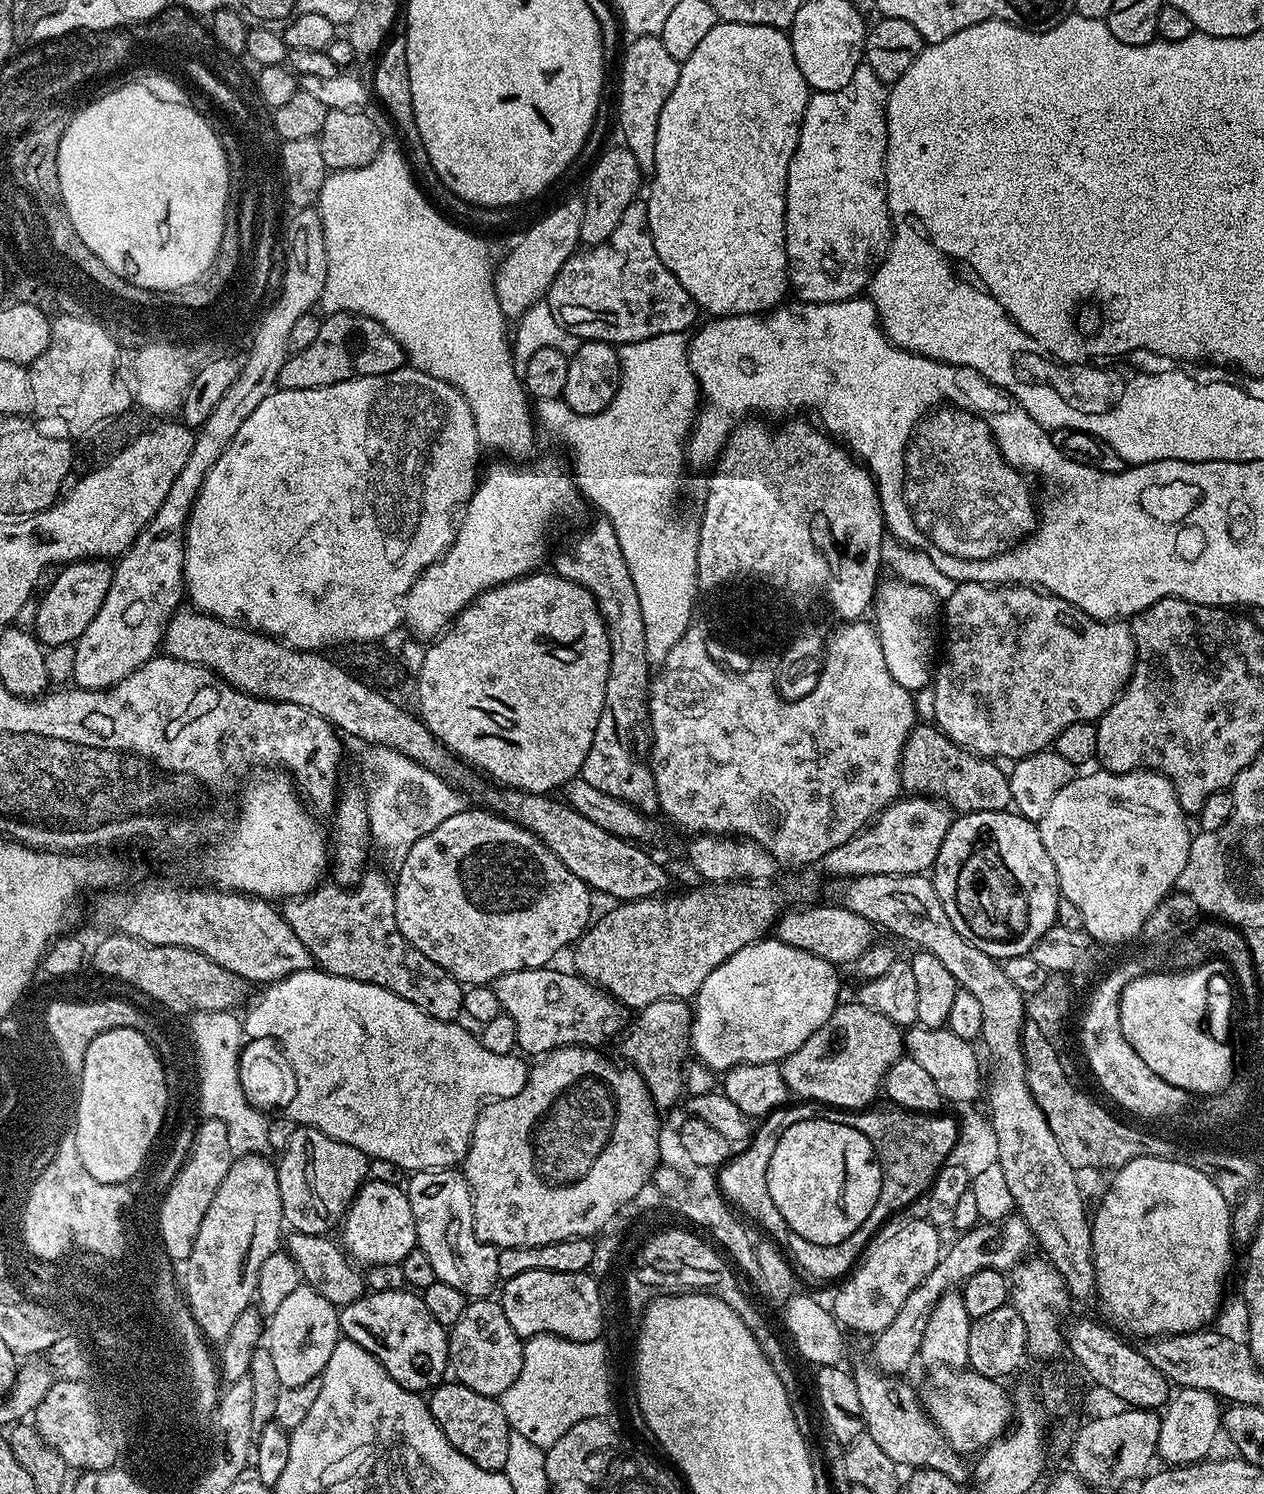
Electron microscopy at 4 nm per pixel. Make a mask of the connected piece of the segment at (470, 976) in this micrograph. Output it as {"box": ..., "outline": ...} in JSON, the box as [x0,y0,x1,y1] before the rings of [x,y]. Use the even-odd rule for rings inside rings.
{"box":[394,810,593,986],"outline":[[[467,810],[454,814],[452,818],[447,818],[440,826],[435,827],[425,837],[420,838],[418,842],[414,842],[399,861],[401,862],[400,873],[394,876],[396,890],[394,894],[394,918],[398,922],[398,930],[402,934],[402,938],[406,938],[406,942],[410,942],[410,946],[414,946],[422,954],[426,954],[426,958],[430,958],[430,962],[438,962],[438,966],[442,966],[442,970],[446,970],[465,986],[474,984],[491,985],[492,981],[497,980],[502,974],[510,974],[514,970],[542,968],[551,965],[555,961],[552,959],[568,943],[569,947],[584,935],[590,921],[593,919],[593,893],[588,885],[582,882],[582,878],[570,874],[570,870],[566,870],[566,866],[562,866],[560,859],[533,832],[528,832],[525,828],[521,828],[519,824],[514,823],[513,820],[498,816],[494,812],[479,811]]]}

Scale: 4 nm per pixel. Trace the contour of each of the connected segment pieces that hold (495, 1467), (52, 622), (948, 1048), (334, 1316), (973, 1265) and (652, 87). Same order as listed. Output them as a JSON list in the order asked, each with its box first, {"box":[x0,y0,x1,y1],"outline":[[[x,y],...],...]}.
[{"box":[427,1382,510,1472],"outline":[[[441,1382],[431,1389],[427,1402],[434,1422],[438,1422],[442,1434],[446,1434],[454,1450],[466,1454],[466,1458],[470,1458],[474,1466],[482,1466],[482,1470],[503,1472],[510,1443],[510,1429],[499,1399],[478,1394],[478,1390],[470,1390],[470,1386],[465,1384]]]},{"box":[34,559,114,649],"outline":[[[107,559],[77,560],[74,564],[63,565],[60,572],[52,580],[52,585],[44,592],[40,605],[36,608],[36,628],[34,635],[41,645],[49,649],[60,644],[73,644],[80,635],[94,622],[94,614],[98,614],[98,606],[106,600],[106,590],[110,590],[110,582],[114,568]]]},{"box":[904,1026,982,1106],"outline":[[[912,1026],[907,1029],[904,1036],[904,1047],[907,1055],[930,1078],[934,1078],[934,1086],[945,1101],[953,1100],[959,1106],[971,1105],[972,1099],[982,1092],[982,1076],[980,1080],[980,1060],[976,1057],[973,1041],[958,1038],[947,1026],[943,1028],[922,1028]]]},{"box":[266,1286,341,1388],"outline":[[[299,1286],[292,1294],[288,1294],[266,1324],[266,1346],[270,1350],[270,1358],[274,1358],[274,1367],[278,1370],[281,1385],[286,1388],[302,1386],[302,1382],[317,1379],[324,1371],[326,1362],[330,1362],[330,1354],[334,1354],[334,1346],[341,1339],[338,1308],[309,1286]]]},{"box":[871,1214,1033,1377],"outline":[[[1019,1214],[1008,1216],[1001,1223],[984,1222],[979,1226],[981,1228],[972,1228],[965,1236],[958,1237],[949,1248],[947,1245],[934,1270],[930,1270],[930,1274],[926,1274],[926,1278],[922,1278],[922,1282],[914,1286],[898,1318],[894,1318],[894,1322],[890,1322],[890,1326],[886,1326],[886,1330],[882,1330],[875,1337],[876,1345],[872,1348],[871,1363],[881,1372],[899,1377],[912,1363],[917,1363],[922,1338],[926,1334],[926,1322],[930,1322],[930,1314],[936,1309],[936,1303],[955,1285],[952,1284],[955,1280],[957,1282],[969,1280],[971,1276],[978,1274],[978,1270],[987,1268],[1007,1273],[1015,1269],[1016,1265],[1029,1255],[1028,1247],[1033,1247],[1032,1231],[1028,1229],[1028,1223]]]},{"box":[620,36,681,174],"outline":[[[637,36],[627,41],[628,49],[620,60],[620,132],[624,135],[623,147],[638,158],[641,173],[648,174],[655,169],[654,146],[658,146],[658,118],[662,114],[662,106],[666,106],[666,98],[678,86],[678,74],[681,61],[670,58],[666,46],[662,46],[659,36]]]}]

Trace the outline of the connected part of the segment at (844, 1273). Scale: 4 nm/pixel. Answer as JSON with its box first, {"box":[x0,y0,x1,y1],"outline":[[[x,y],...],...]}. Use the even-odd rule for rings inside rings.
{"box":[718,1102,958,1281],"outline":[[[792,1102],[785,1107],[775,1108],[773,1112],[768,1113],[767,1116],[759,1121],[760,1129],[757,1132],[755,1129],[751,1133],[750,1139],[741,1147],[745,1148],[737,1156],[736,1153],[729,1155],[727,1162],[720,1165],[718,1169],[720,1193],[724,1195],[725,1200],[732,1205],[733,1209],[745,1221],[753,1220],[764,1231],[761,1233],[767,1239],[775,1240],[780,1245],[797,1273],[801,1272],[802,1275],[809,1276],[812,1280],[837,1279],[836,1281],[839,1281],[841,1278],[847,1277],[857,1267],[858,1261],[863,1257],[864,1250],[872,1241],[872,1237],[889,1220],[893,1219],[897,1214],[903,1213],[900,1212],[903,1208],[910,1207],[919,1196],[921,1199],[927,1193],[940,1169],[948,1163],[948,1155],[954,1149],[958,1125],[955,1119],[952,1118],[951,1120],[948,1116],[940,1116],[941,1114],[925,1114],[922,1112],[909,1112],[907,1110],[883,1112],[882,1109],[876,1107],[872,1106],[863,1110],[841,1110],[815,1102]],[[806,1121],[838,1122],[839,1124],[850,1126],[862,1134],[866,1134],[866,1138],[872,1143],[872,1148],[876,1152],[876,1158],[880,1162],[882,1190],[878,1194],[878,1202],[874,1206],[870,1218],[866,1218],[866,1222],[862,1222],[862,1226],[858,1226],[858,1230],[854,1230],[854,1234],[850,1234],[850,1238],[846,1238],[837,1244],[815,1244],[806,1238],[802,1238],[797,1232],[792,1232],[786,1222],[786,1218],[782,1218],[782,1214],[778,1214],[778,1206],[774,1206],[774,1198],[770,1198],[770,1186],[766,1186],[766,1170],[770,1166],[770,1158],[774,1155],[774,1149],[778,1146],[778,1139],[780,1139],[782,1134],[786,1134],[786,1130],[790,1130],[790,1126],[794,1126],[794,1122]]]}

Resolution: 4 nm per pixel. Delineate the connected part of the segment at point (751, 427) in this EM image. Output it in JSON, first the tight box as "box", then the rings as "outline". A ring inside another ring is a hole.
{"box":[696,418,886,621],"outline":[[[748,418],[737,424],[732,429],[732,433],[728,435],[724,449],[715,461],[716,473],[708,480],[708,493],[704,496],[704,513],[700,516],[700,524],[698,523],[696,538],[698,570],[696,574],[704,575],[704,584],[720,584],[720,579],[724,576],[732,576],[732,572],[756,568],[756,572],[765,572],[768,576],[780,578],[780,584],[790,582],[792,588],[796,588],[800,592],[820,592],[824,596],[828,596],[828,600],[832,600],[832,604],[836,604],[836,612],[842,614],[842,621],[859,621],[863,617],[860,615],[867,608],[869,611],[874,604],[878,587],[876,575],[880,572],[880,555],[884,552],[884,536],[886,537],[884,511],[880,505],[876,481],[873,480],[872,473],[868,471],[867,467],[847,447],[841,446],[835,439],[829,438],[815,423],[813,423],[814,425],[803,424],[800,418],[792,418],[784,422],[789,422],[789,424],[782,425],[777,432],[771,432],[760,420],[763,419]]]}

